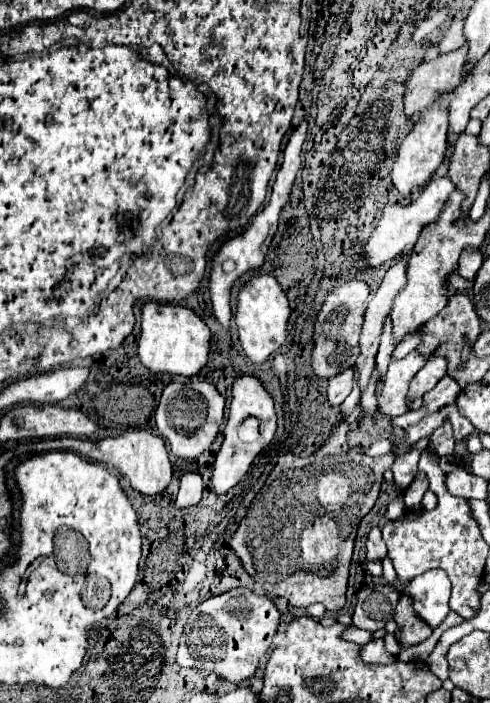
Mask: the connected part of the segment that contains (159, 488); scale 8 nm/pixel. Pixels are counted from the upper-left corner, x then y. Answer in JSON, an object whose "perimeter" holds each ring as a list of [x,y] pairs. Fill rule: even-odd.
{"perimeter":[[[132,431],[114,439],[100,439],[100,441],[86,441],[86,439],[50,439],[40,441],[36,449],[64,449],[64,451],[76,451],[82,455],[88,455],[94,461],[112,463],[118,467],[122,475],[128,477],[132,483],[132,489],[140,491],[142,495],[158,495],[164,493],[164,489],[172,481],[172,463],[168,459],[168,451],[162,437],[156,437],[148,431]]]}

